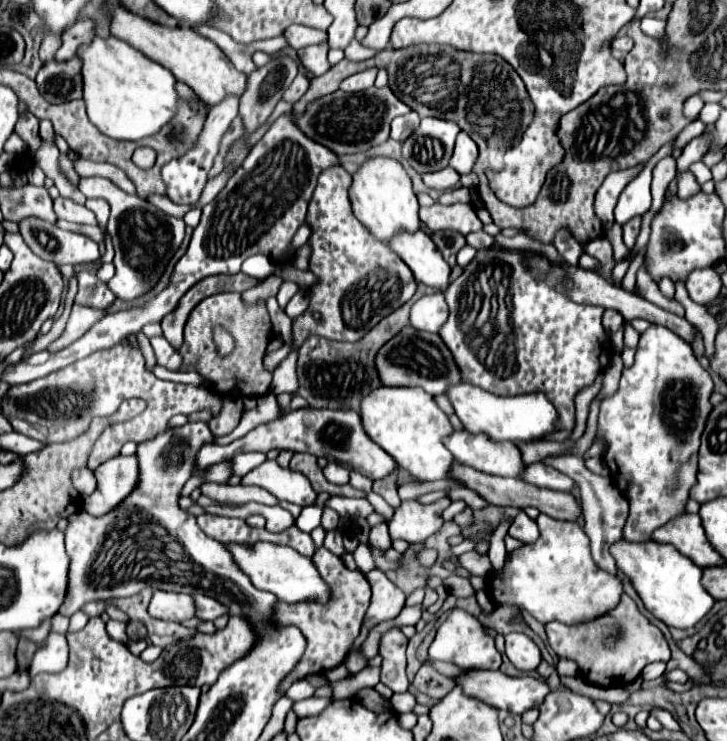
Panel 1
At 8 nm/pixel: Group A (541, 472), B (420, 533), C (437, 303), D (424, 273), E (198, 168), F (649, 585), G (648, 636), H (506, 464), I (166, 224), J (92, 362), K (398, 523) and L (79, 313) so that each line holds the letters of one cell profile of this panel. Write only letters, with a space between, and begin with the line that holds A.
A
B K
C
D
E
F
G
H
I
J
L

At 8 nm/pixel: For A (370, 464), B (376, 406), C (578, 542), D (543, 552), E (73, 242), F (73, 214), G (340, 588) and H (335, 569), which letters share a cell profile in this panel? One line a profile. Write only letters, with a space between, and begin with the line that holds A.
A
B
C D
E
F
G H

